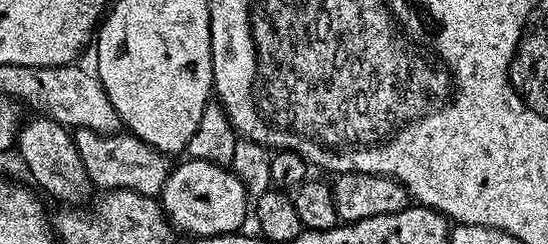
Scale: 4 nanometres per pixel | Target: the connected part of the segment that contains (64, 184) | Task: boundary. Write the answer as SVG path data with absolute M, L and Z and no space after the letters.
M39 117L30 123L25 122L17 134L16 151L33 179L50 195L64 201L74 203L86 189L89 180L77 151L73 134L65 127L49 117Z

